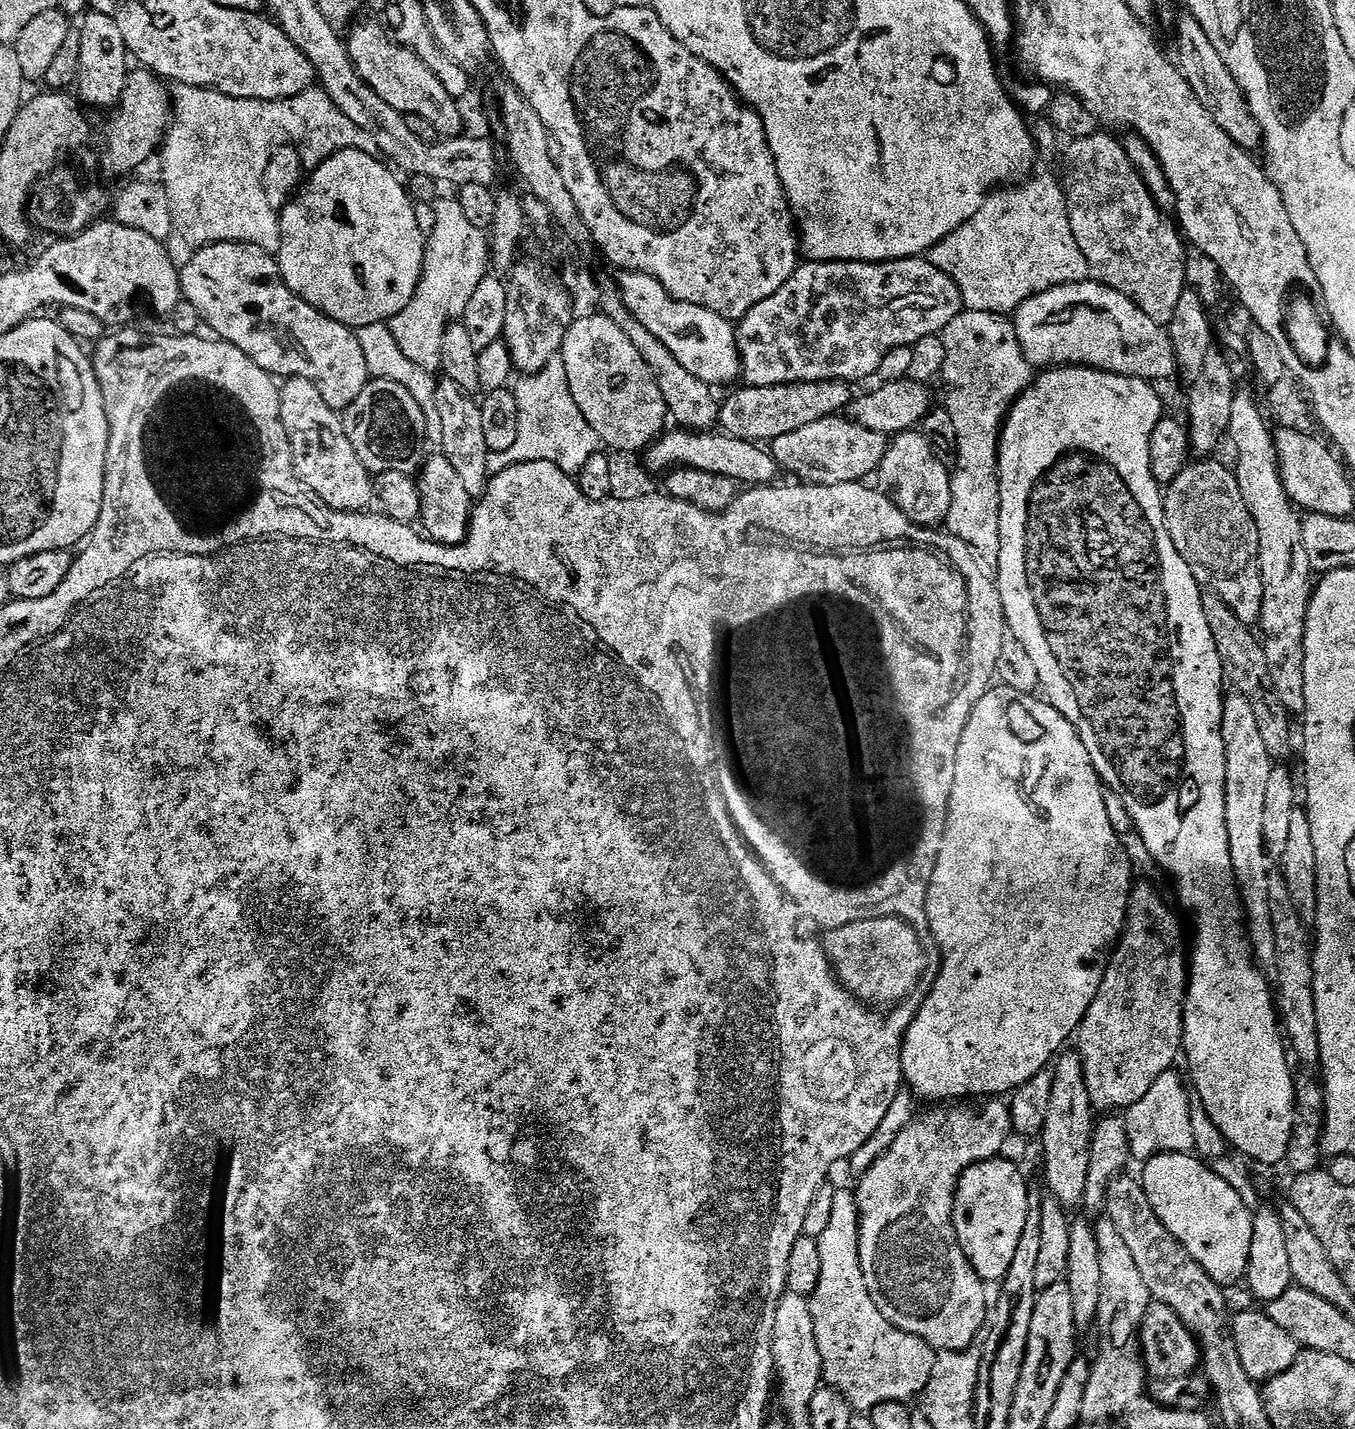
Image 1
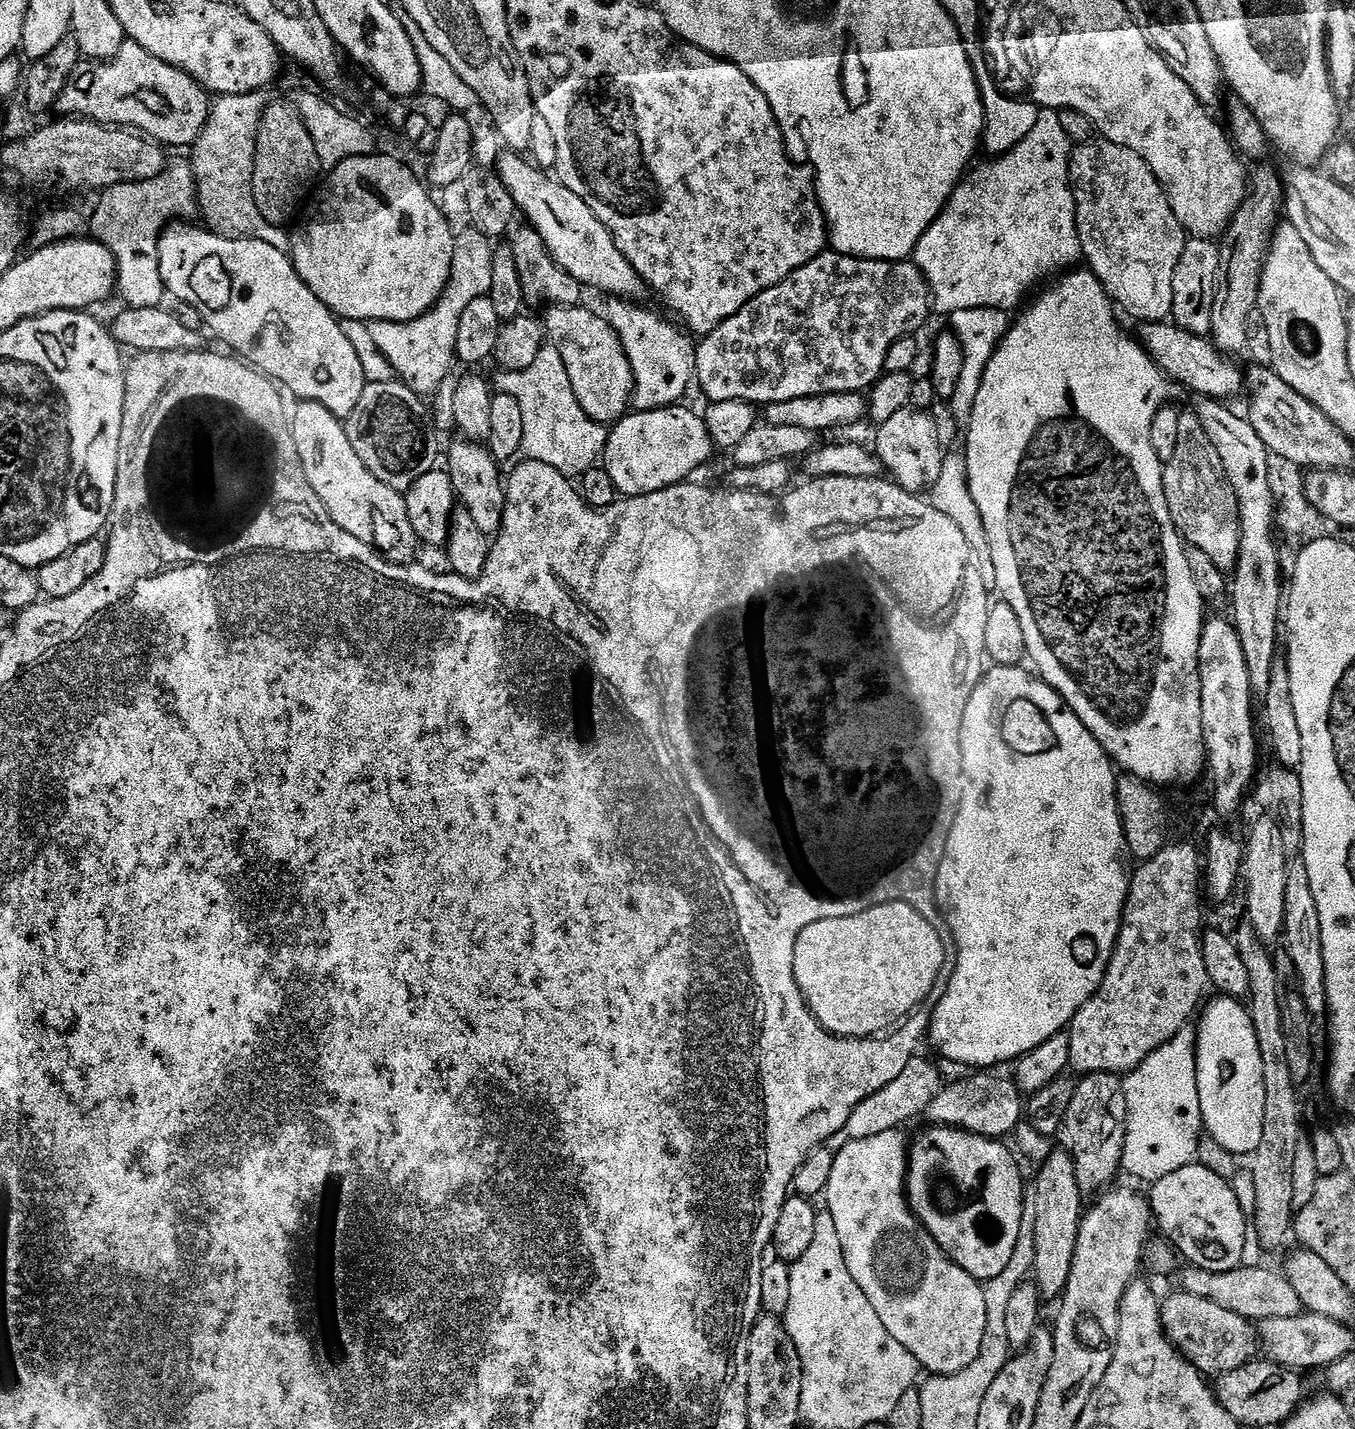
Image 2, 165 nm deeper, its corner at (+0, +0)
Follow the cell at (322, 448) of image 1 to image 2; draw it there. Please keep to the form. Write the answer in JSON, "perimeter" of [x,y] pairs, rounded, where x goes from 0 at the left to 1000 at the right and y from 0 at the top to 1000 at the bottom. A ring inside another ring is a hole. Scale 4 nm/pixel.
{"perimeter":[[[221,281],[219,283],[218,289],[214,291],[214,299],[217,312],[219,313],[219,321],[222,322],[222,328],[227,337],[229,339],[229,342],[232,343],[233,348],[239,352],[240,359],[244,363],[252,371],[255,371],[255,374],[264,376],[272,382],[277,381],[277,374],[280,374],[280,369],[286,369],[286,372],[289,375],[303,376],[305,373],[298,354],[299,348],[288,340],[280,337],[268,325],[267,322],[264,321],[264,318],[258,312],[256,301],[252,293],[244,290],[236,283]]]}

